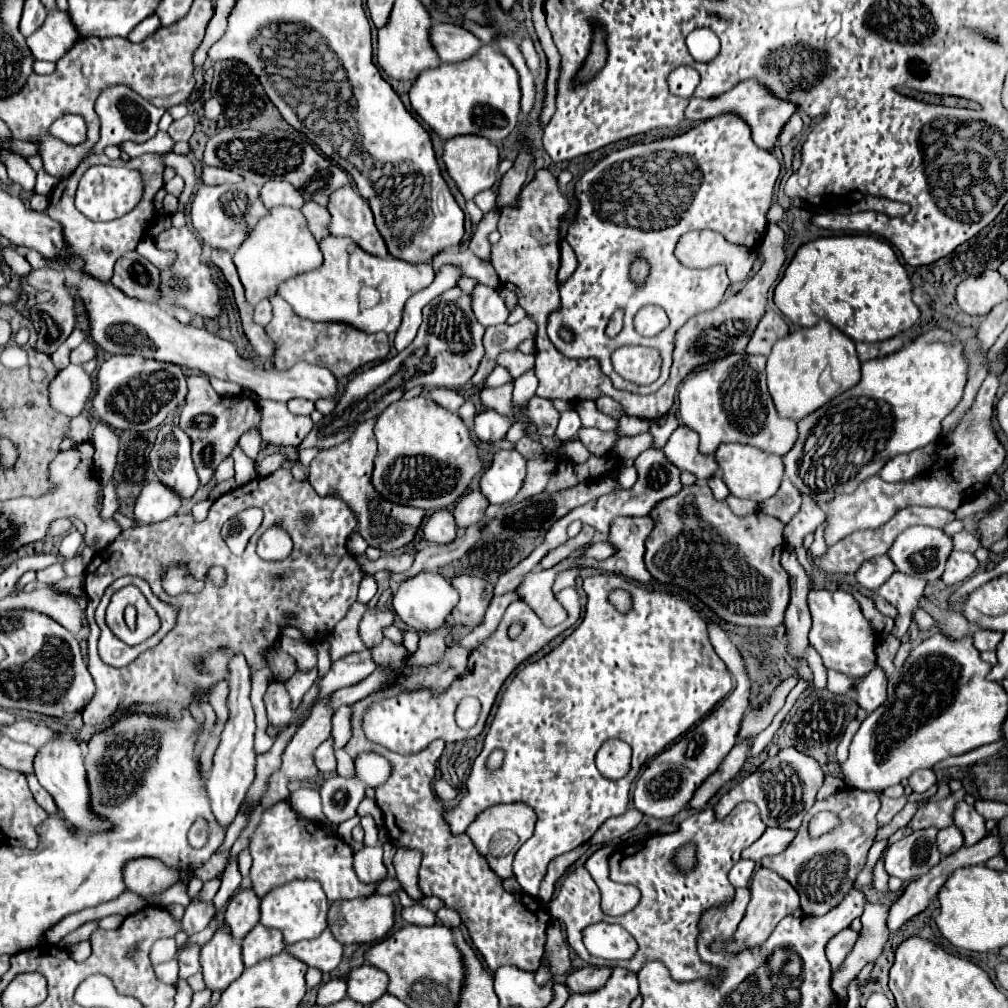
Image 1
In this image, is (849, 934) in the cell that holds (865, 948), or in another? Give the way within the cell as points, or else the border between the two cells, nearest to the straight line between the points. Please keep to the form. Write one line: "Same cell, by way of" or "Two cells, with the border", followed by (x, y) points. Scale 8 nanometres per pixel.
Two cells, with the border (833, 972), (839, 969), (842, 961), (854, 949), (859, 933)

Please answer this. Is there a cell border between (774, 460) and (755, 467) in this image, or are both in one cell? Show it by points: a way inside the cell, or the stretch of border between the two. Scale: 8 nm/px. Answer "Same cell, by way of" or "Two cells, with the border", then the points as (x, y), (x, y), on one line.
Same cell, by way of (765, 464)

